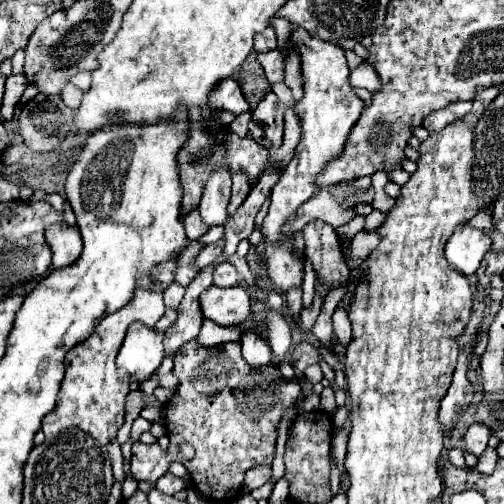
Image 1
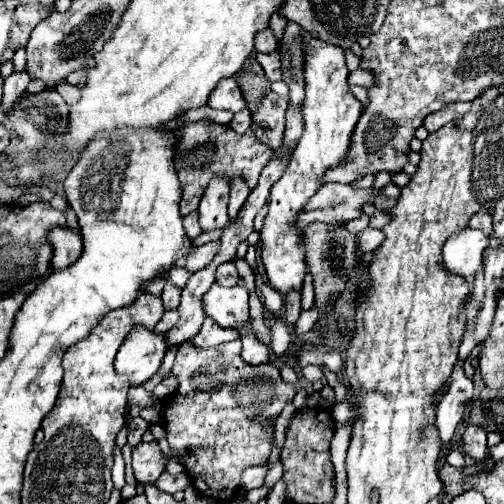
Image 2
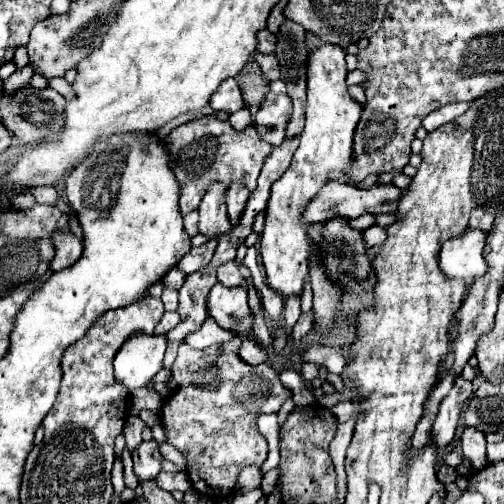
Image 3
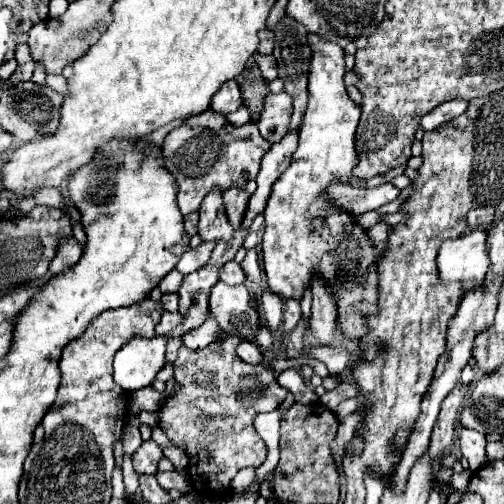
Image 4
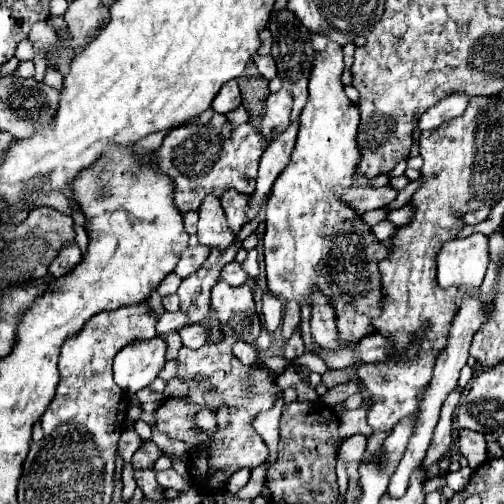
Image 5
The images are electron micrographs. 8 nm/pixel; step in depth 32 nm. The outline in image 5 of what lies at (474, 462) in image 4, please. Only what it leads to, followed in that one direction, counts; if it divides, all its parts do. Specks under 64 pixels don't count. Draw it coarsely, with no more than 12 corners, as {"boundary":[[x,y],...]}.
{"boundary":[[460,430],[460,454],[476,470],[488,458],[484,434]]}

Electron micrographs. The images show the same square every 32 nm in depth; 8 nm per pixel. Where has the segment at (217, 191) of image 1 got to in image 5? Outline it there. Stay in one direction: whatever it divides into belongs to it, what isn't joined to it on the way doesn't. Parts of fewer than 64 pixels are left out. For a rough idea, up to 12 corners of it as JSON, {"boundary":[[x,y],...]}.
{"boundary":[[206,196],[198,240],[228,248],[234,240],[220,198]]}

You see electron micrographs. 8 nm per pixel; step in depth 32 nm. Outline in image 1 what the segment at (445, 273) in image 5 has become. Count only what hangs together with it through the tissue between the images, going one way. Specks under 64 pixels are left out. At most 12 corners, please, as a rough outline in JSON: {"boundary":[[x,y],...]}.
{"boundary":[[470,220],[456,226],[446,260],[472,278],[490,250],[490,236]]}

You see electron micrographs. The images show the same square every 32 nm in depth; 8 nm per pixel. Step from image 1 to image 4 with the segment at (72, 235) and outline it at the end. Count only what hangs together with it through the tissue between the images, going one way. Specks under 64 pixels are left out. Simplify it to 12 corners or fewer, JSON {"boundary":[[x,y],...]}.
{"boundary":[[62,238],[50,264],[52,274],[72,268],[82,256],[76,238]]}

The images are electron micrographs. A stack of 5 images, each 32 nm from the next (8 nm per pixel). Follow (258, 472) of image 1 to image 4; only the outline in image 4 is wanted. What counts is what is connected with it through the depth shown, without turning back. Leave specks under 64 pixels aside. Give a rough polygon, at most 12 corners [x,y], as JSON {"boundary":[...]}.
{"boundary":[[244,468],[232,480],[234,492],[256,484],[256,468]]}

